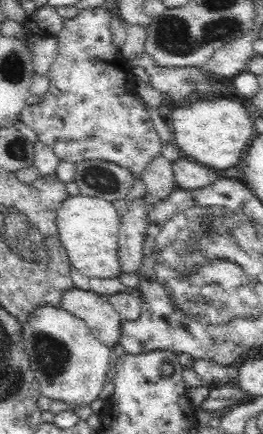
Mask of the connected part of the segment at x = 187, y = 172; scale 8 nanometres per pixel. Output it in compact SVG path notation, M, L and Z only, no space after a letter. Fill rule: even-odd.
M181 156L172 163L178 188L195 190L218 181L220 172Z

